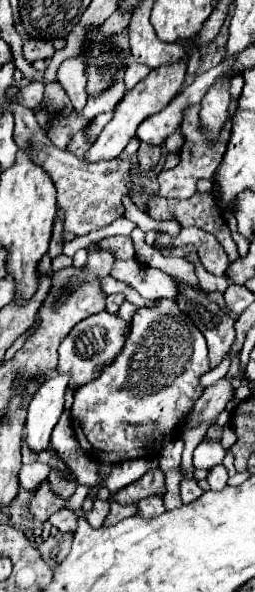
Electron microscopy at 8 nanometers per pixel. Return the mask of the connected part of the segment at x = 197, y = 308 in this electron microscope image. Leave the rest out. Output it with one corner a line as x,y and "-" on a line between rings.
173,277
177,295
175,303
177,307
191,317
191,321
197,325
197,329
205,335
207,345
209,345
209,361
211,367
217,367
221,359
229,353
233,341
235,341
235,329
233,329
233,319
227,317
215,301
207,297
205,291
201,291
197,285
187,285
183,279

